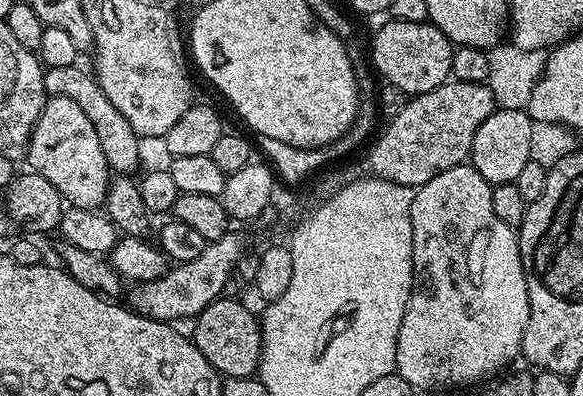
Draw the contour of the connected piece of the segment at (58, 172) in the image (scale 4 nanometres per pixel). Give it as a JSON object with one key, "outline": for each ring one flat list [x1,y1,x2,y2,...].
{"outline":[[50,96,33,127,27,153,28,167,38,172,74,208,100,209,109,192,111,171,94,126,76,101,65,96]]}

